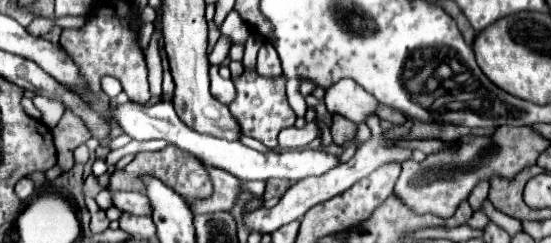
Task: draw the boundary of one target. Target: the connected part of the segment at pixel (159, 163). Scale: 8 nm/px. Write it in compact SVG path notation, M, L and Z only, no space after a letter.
M168 145L156 153L138 153L130 165L126 165L122 171L114 171L110 175L108 189L110 191L120 191L120 189L122 191L142 191L142 185L138 185L138 181L134 181L134 177L138 177L138 173L150 173L152 177L158 177L164 185L170 185L182 197L210 197L210 191L212 191L210 177L206 173L206 169L200 165L200 161L174 145Z

